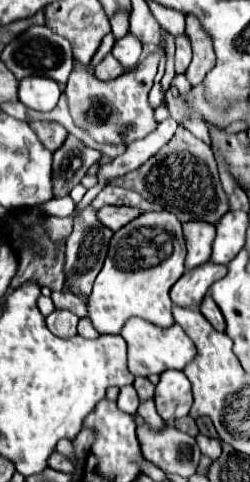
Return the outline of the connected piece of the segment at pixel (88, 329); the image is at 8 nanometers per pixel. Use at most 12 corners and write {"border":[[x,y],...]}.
{"border":[[89,316],[79,320],[77,332],[87,338],[97,338]]}

